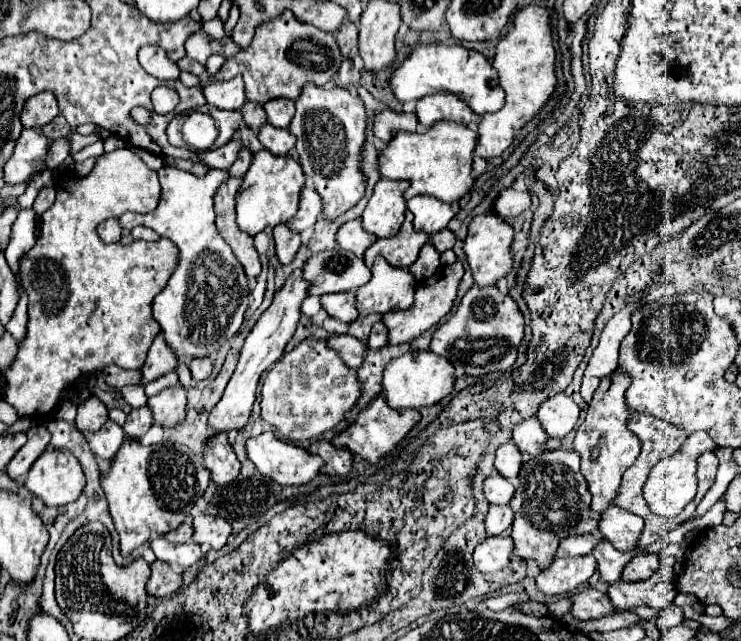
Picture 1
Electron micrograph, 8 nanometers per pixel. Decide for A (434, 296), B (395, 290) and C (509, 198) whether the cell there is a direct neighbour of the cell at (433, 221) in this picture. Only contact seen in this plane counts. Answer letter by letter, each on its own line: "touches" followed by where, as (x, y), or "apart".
A: apart
B: apart
C: apart

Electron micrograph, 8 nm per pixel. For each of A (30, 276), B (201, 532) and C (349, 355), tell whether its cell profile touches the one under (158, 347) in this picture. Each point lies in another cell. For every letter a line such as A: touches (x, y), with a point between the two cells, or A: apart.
A: touches (148, 350)
B: apart
C: apart

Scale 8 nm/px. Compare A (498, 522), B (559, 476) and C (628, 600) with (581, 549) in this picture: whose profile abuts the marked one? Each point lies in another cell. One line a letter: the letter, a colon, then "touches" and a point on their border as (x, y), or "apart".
A: apart
B: touches (559, 544)
C: apart

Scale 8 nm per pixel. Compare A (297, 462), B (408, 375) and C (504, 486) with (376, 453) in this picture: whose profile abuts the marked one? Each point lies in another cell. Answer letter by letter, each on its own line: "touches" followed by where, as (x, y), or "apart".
A: apart
B: touches (395, 408)
C: apart

